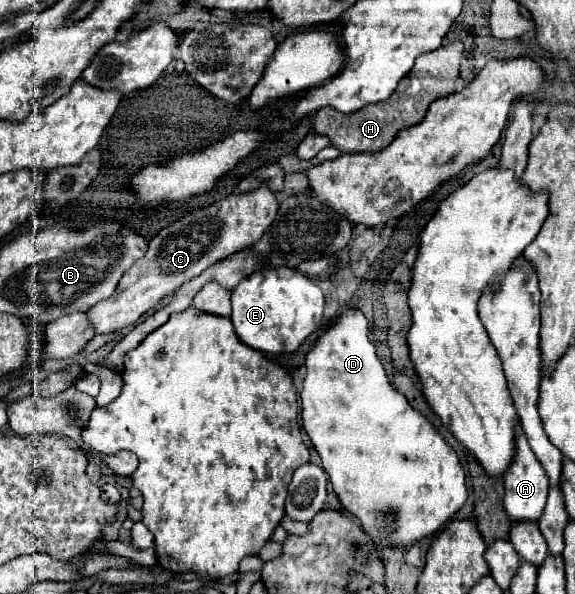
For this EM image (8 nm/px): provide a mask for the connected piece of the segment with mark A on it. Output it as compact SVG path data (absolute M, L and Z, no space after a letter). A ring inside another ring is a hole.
M517 427L517 449L515 449L515 459L511 463L511 469L507 469L503 481L505 481L505 499L503 499L503 507L507 517L511 519L511 523L519 523L519 521L539 521L547 503L547 475L543 473L543 467L539 467L539 461L535 457L535 453L531 451L527 439L521 433L521 427Z

